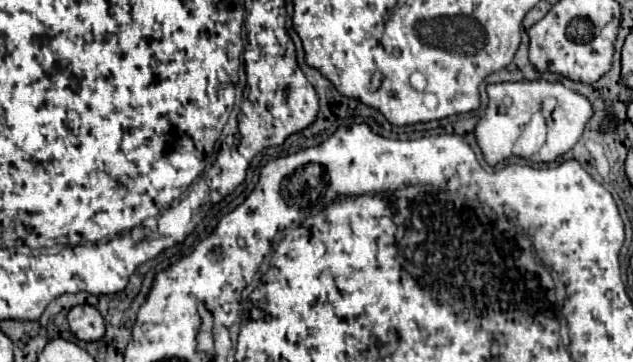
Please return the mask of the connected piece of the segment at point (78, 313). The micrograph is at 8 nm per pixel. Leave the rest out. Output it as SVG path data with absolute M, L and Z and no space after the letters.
M91 304L73 306L69 310L67 322L69 322L71 332L83 342L99 340L105 334L105 320L103 320L101 312Z

